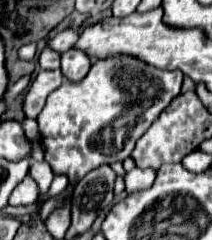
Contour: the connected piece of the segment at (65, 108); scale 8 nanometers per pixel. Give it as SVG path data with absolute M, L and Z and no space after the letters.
M110 57L96 61L82 83L64 81L56 91L48 95L46 107L38 115L38 129L44 145L44 161L54 173L66 173L70 183L78 183L88 171L108 163L124 161L130 157L136 141L146 133L146 129L156 121L156 117L168 107L174 95L180 93L182 71L154 69L134 57Z

